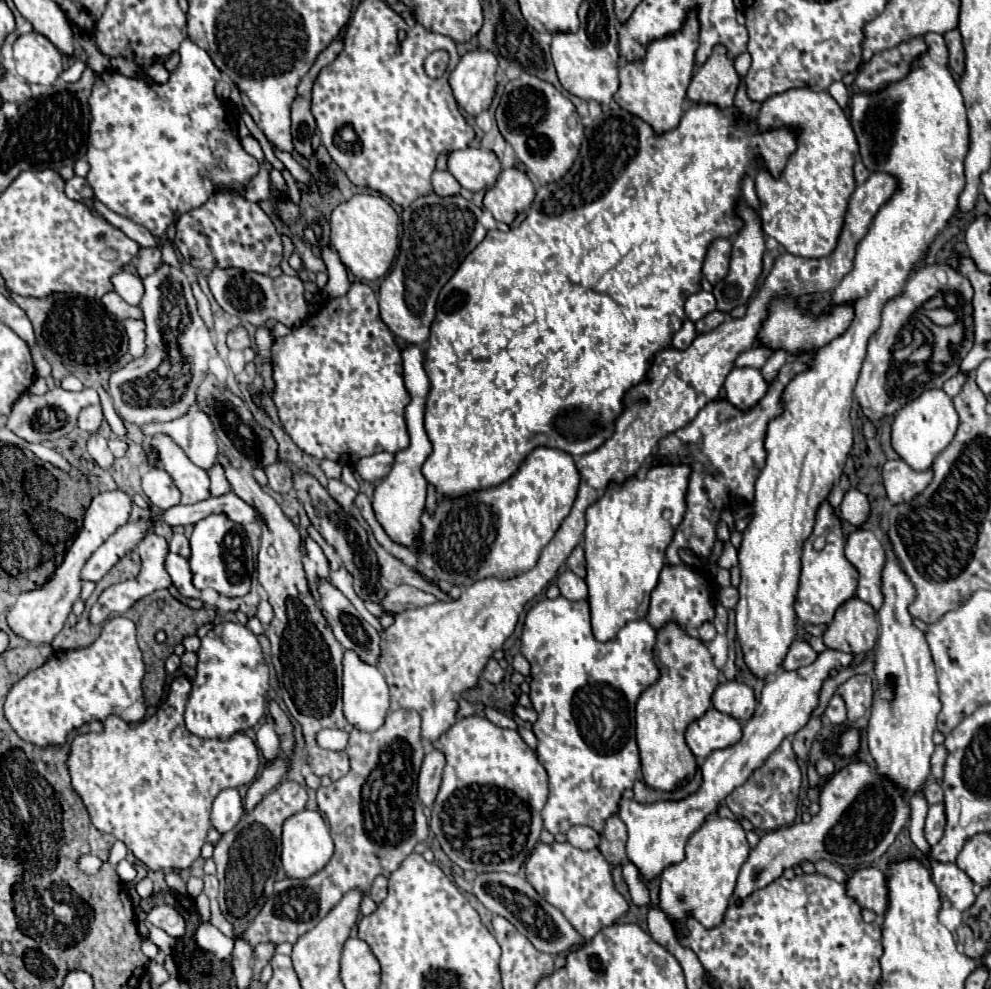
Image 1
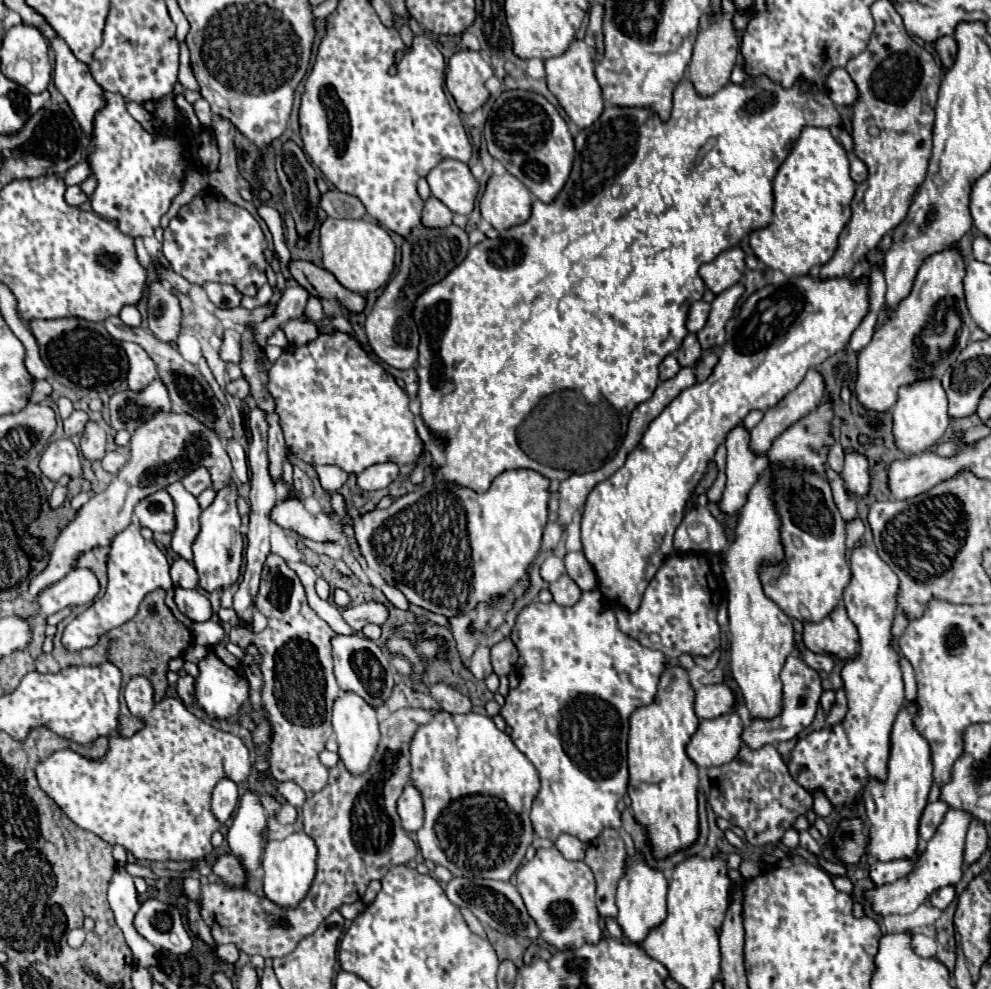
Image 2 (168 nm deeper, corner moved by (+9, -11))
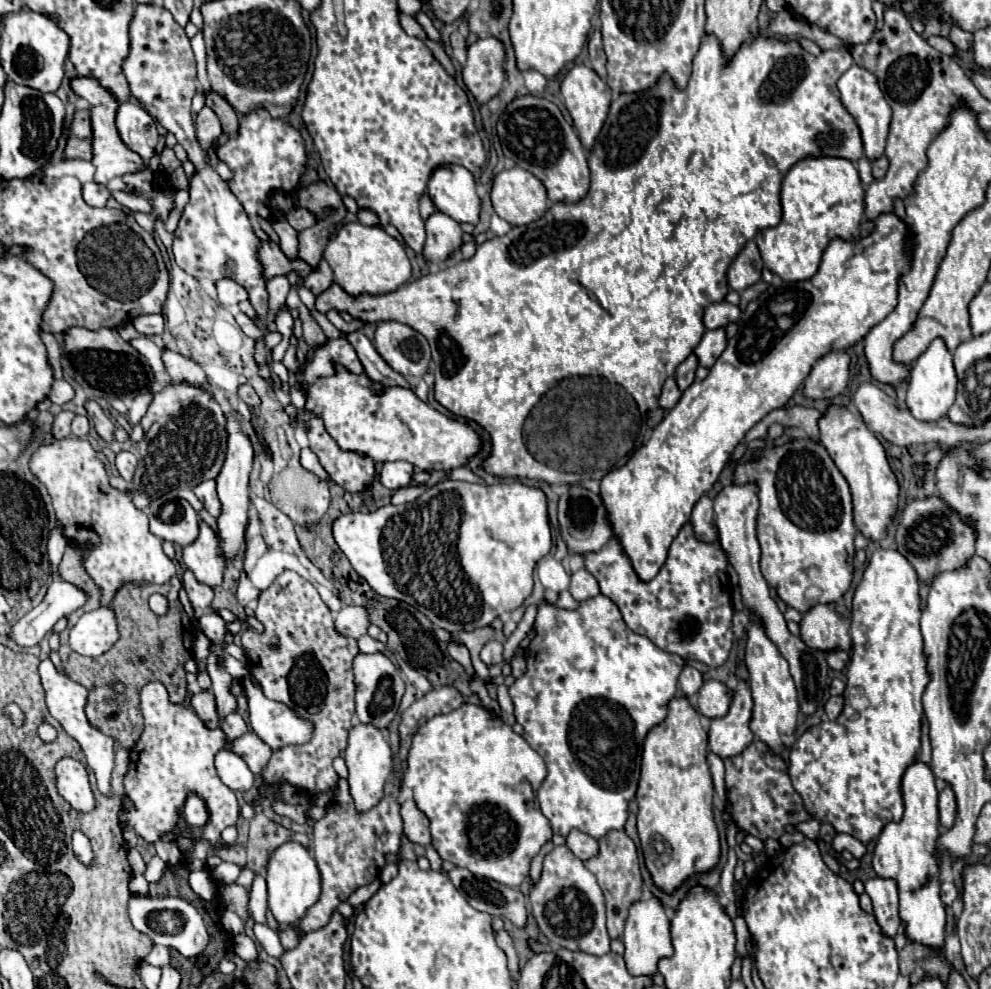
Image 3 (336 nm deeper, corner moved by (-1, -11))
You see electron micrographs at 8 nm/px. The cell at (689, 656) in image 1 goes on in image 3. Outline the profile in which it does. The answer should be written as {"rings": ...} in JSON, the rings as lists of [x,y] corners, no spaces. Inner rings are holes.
{"rings":[[[675,696],[669,700],[667,718],[649,730],[643,756],[641,756],[641,778],[637,788],[637,828],[645,864],[653,876],[653,882],[665,892],[673,892],[681,882],[697,872],[707,872],[719,862],[719,834],[713,820],[713,782],[707,764],[707,732],[703,730],[699,710],[691,706],[687,696]]]}

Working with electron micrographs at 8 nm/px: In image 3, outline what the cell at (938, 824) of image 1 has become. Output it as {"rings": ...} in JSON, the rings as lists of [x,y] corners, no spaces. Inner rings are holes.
{"rings":[[[947,786],[941,794],[939,794],[939,824],[943,828],[949,828],[955,820],[955,794],[951,792],[951,788]]]}

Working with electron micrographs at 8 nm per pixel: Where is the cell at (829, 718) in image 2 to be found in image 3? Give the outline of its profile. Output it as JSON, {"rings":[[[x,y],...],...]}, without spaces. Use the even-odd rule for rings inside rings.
{"rings":[[[831,696],[829,702],[825,704],[825,712],[829,720],[835,720],[843,712],[843,696]]]}

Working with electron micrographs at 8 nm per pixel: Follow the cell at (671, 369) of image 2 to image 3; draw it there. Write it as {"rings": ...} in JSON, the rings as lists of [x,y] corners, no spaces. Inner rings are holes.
{"rings":[[[671,376],[671,378],[667,378],[665,380],[665,384],[663,384],[663,392],[661,392],[661,398],[659,398],[659,406],[661,408],[667,408],[667,410],[671,410],[677,402],[679,402],[679,398],[681,398],[681,390],[679,390],[679,386],[677,386],[677,380]]]}

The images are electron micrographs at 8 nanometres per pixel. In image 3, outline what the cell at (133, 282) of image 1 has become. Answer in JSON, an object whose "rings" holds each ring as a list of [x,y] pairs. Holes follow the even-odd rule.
{"rings":[[[143,314],[143,316],[137,316],[133,320],[133,326],[145,334],[145,336],[153,336],[153,334],[161,334],[163,332],[163,316],[161,314]]]}

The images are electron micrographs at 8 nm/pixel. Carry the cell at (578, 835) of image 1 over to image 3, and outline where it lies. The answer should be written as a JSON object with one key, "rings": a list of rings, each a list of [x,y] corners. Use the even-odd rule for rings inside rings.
{"rings":[[[571,830],[567,836],[567,848],[579,858],[579,860],[589,860],[599,852],[599,844],[595,838],[579,832],[579,830]]]}

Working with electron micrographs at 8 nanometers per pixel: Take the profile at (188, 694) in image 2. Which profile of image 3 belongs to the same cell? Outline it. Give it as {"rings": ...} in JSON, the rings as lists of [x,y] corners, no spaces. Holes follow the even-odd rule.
{"rings":[[[201,690],[197,694],[191,696],[191,706],[197,712],[197,716],[209,726],[209,728],[217,728],[221,724],[219,712],[217,712],[217,702],[215,702],[215,694],[211,690]]]}

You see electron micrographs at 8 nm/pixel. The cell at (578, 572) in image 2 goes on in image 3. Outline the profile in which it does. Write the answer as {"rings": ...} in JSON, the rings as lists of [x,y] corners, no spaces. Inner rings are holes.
{"rings":[[[685,524],[669,548],[665,566],[651,582],[641,582],[631,568],[631,562],[611,538],[601,550],[587,552],[585,568],[599,582],[601,594],[615,600],[625,614],[627,626],[641,636],[647,636],[657,648],[699,660],[707,666],[721,666],[733,644],[731,630],[731,582],[727,576],[727,558],[721,546],[699,542],[693,538],[691,524]]]}

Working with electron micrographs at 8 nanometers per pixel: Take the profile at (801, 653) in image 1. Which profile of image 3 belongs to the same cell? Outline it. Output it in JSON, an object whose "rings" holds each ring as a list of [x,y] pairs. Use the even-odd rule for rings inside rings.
{"rings":[[[833,650],[833,652],[827,654],[827,664],[829,664],[829,668],[835,670],[835,672],[845,670],[847,660],[849,660],[849,654],[843,652],[843,650]]]}

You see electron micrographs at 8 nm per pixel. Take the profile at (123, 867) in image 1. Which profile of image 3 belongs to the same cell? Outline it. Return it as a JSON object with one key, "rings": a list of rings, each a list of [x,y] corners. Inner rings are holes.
{"rings":[[[153,946],[153,950],[149,952],[149,956],[147,956],[145,960],[147,960],[147,964],[151,964],[151,966],[163,968],[163,966],[169,964],[169,950],[163,948],[163,946]]]}

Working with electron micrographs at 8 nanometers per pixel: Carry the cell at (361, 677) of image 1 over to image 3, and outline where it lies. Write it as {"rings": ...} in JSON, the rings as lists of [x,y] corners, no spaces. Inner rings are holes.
{"rings":[[[373,724],[351,726],[345,748],[345,762],[349,768],[349,788],[351,792],[359,792],[359,812],[365,812],[367,808],[373,808],[381,800],[385,782],[393,772],[393,754],[383,736],[383,730],[379,730]]]}

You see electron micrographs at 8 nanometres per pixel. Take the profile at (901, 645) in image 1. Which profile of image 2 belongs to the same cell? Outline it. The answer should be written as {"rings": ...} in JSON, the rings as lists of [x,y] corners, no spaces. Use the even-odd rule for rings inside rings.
{"rings":[[[905,704],[903,710],[897,714],[893,732],[891,732],[891,756],[889,756],[889,774],[885,782],[871,780],[863,790],[863,802],[869,818],[869,854],[875,856],[881,862],[891,860],[913,860],[919,850],[919,818],[923,814],[923,808],[927,804],[927,794],[933,784],[931,776],[931,752],[927,740],[915,730],[913,718],[917,712],[917,704]]]}

